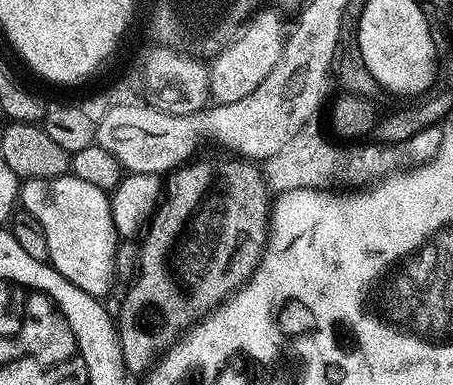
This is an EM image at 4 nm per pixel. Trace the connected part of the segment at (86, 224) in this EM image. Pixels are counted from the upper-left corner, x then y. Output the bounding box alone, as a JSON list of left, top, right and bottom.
[18,175,118,299]

